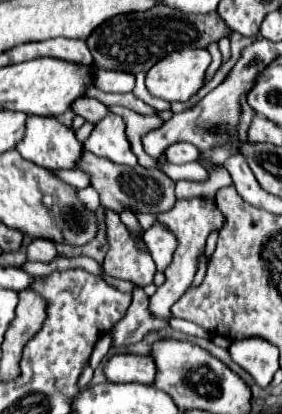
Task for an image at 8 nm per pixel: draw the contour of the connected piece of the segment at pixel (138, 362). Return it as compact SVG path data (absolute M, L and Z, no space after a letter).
M116 354L106 364L106 376L112 382L154 384L154 380L156 380L156 364L154 364L152 356Z

